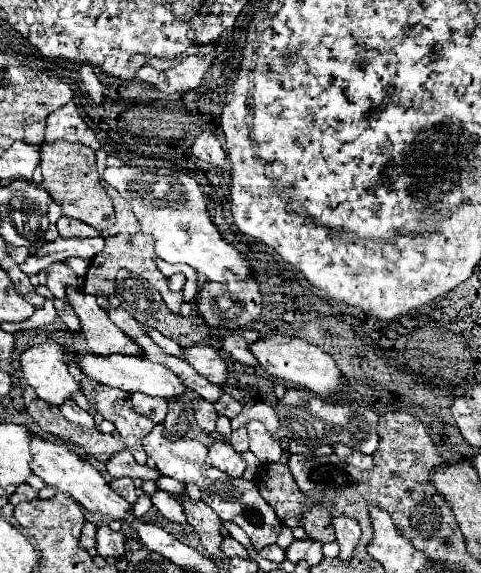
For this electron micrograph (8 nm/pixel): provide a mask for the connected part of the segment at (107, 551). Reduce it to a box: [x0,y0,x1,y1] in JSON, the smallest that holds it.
[96,525,124,557]

